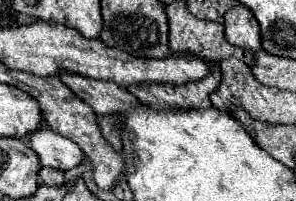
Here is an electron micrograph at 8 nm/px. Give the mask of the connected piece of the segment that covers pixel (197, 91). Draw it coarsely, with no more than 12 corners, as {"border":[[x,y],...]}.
{"border":[[220,67],[186,85],[130,85],[138,101],[160,109],[208,109]]}

